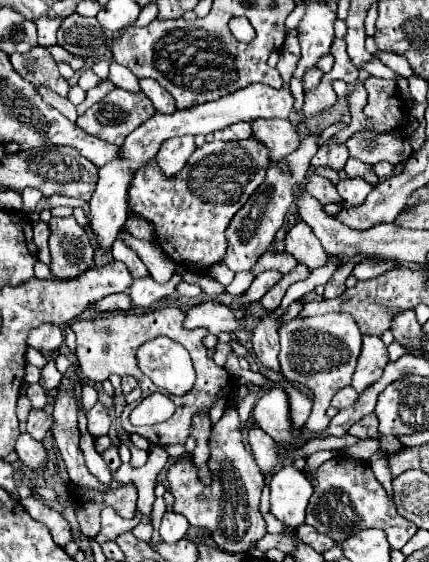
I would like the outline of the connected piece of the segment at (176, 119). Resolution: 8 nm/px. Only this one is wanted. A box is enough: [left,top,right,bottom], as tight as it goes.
[89,84,293,248]

